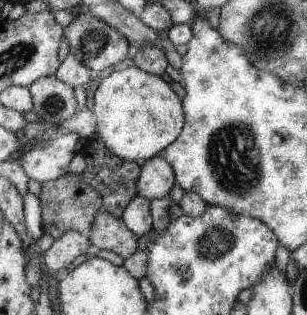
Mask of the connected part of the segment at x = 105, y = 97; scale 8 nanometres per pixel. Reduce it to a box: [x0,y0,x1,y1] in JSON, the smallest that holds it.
[92,63,186,165]

